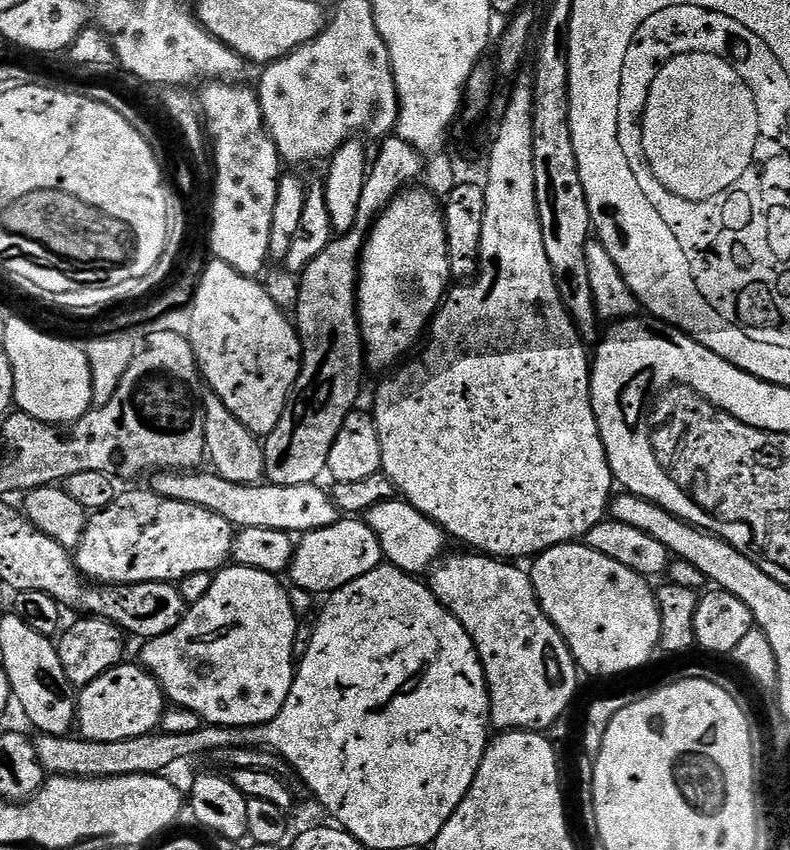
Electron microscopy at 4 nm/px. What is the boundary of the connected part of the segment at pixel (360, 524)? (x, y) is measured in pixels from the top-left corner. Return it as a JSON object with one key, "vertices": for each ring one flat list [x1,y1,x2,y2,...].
{"vertices":[[340,518,334,526,323,527,322,530,303,533,293,549,292,561,289,564,288,576,292,578,292,584,300,589,306,589,314,596,330,594,358,577,368,574,371,570,383,563,380,537,367,521,360,518]]}

